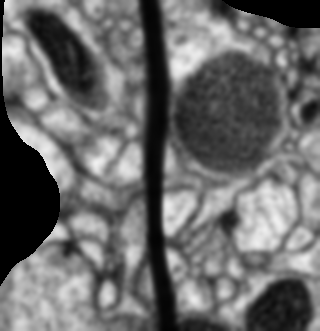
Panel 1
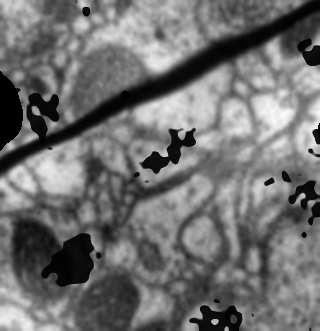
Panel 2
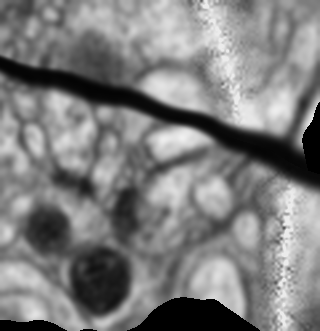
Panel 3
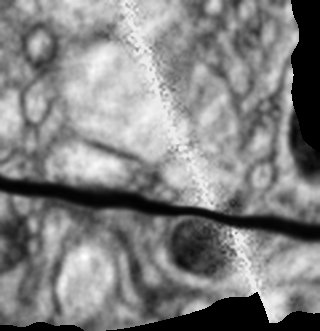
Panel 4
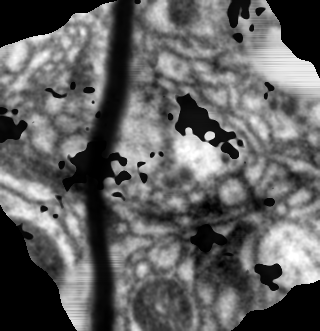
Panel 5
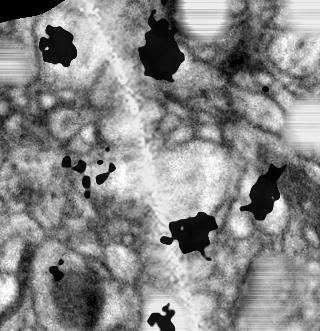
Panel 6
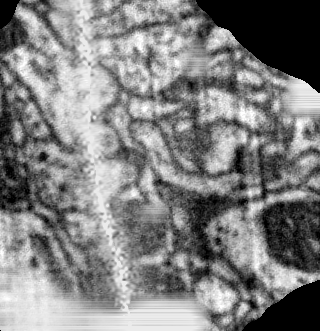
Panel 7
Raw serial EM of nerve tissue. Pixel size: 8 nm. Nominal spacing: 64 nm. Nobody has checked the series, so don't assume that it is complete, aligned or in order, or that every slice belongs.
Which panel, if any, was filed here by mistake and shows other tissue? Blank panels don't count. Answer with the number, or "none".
7

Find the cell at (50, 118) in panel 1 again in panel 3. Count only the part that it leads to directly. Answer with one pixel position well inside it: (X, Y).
(305, 49)

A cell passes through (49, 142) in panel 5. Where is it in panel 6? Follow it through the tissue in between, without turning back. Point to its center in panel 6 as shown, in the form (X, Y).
(295, 251)

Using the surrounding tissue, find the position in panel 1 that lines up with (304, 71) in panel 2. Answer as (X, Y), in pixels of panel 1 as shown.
(65, 106)

